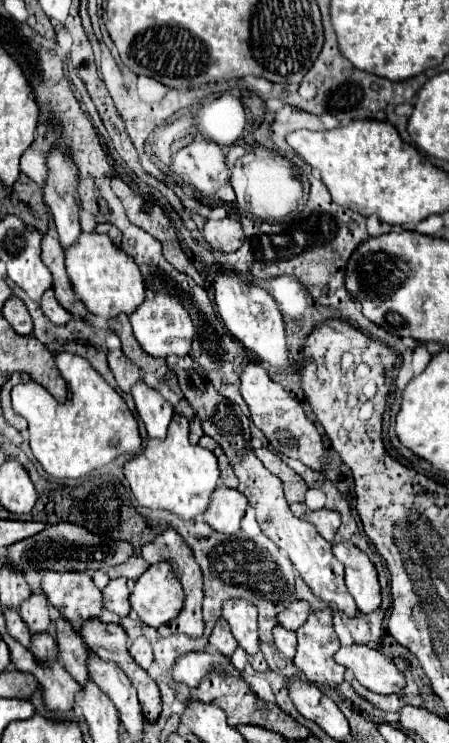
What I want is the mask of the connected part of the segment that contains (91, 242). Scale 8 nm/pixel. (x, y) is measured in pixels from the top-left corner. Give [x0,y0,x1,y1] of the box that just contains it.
[66,232,146,320]

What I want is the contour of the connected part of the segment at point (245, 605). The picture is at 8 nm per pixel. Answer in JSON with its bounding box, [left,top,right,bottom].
[222,600,258,654]

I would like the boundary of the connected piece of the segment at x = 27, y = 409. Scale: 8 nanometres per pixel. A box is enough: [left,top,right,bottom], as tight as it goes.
[12,352,142,478]

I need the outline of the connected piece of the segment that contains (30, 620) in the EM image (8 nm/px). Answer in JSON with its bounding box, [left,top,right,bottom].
[18,592,50,632]

